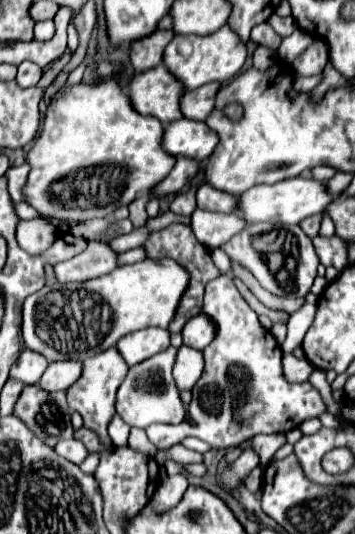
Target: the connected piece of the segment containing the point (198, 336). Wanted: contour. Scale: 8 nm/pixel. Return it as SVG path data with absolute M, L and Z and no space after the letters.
M197 314L183 326L181 336L183 336L185 346L203 350L213 340L215 326L213 326L213 322L209 322L209 318L205 318L205 314Z

